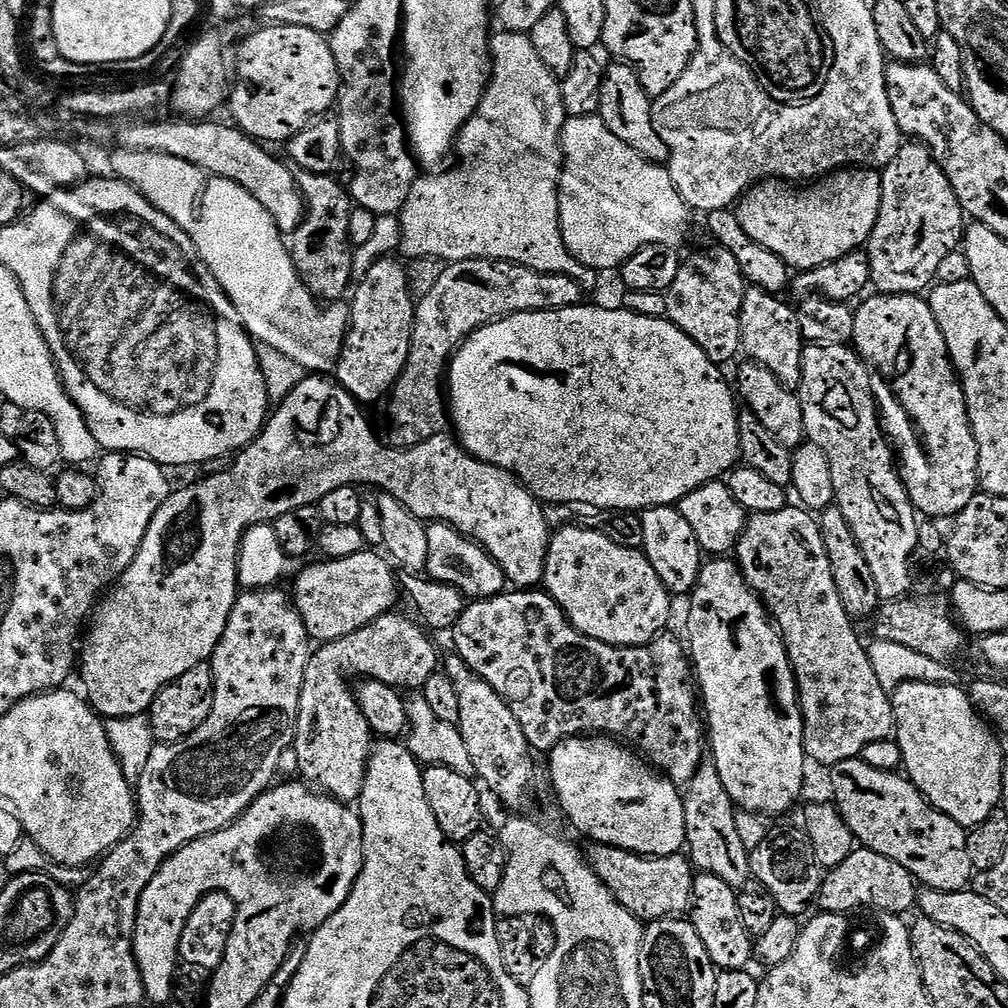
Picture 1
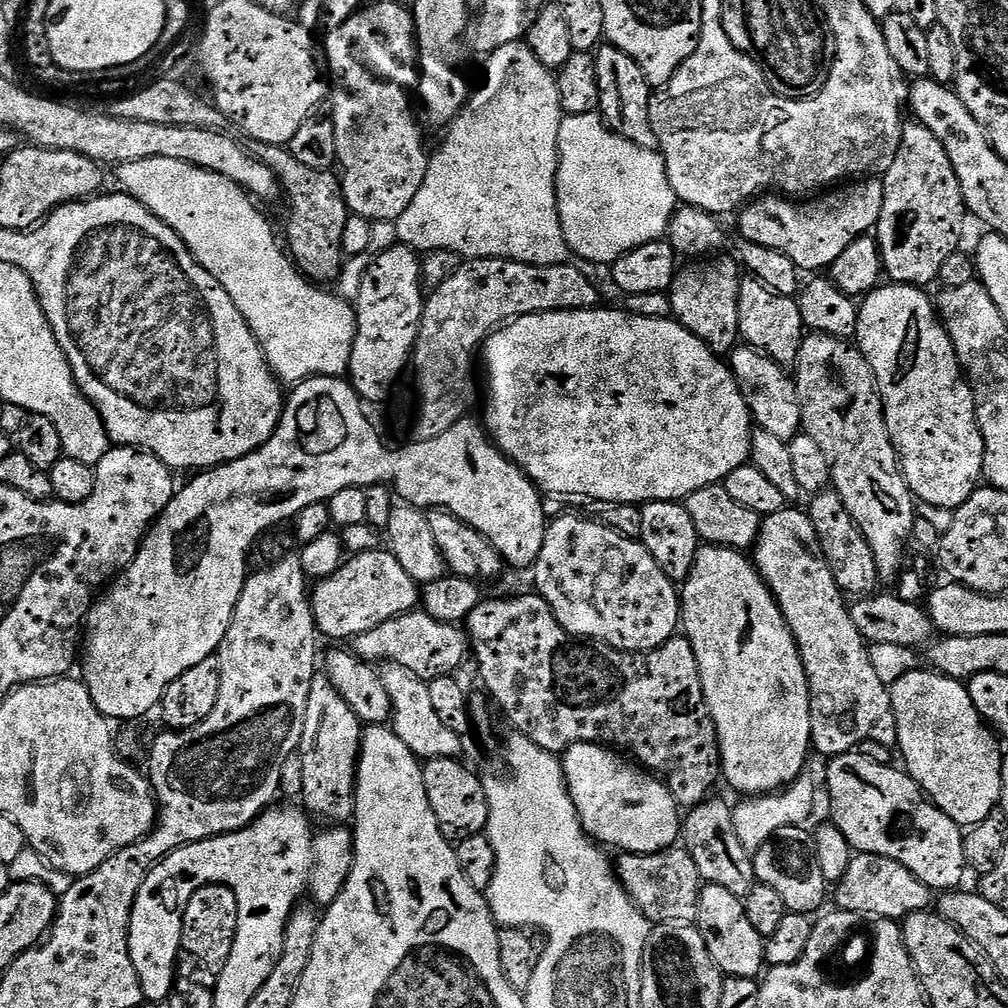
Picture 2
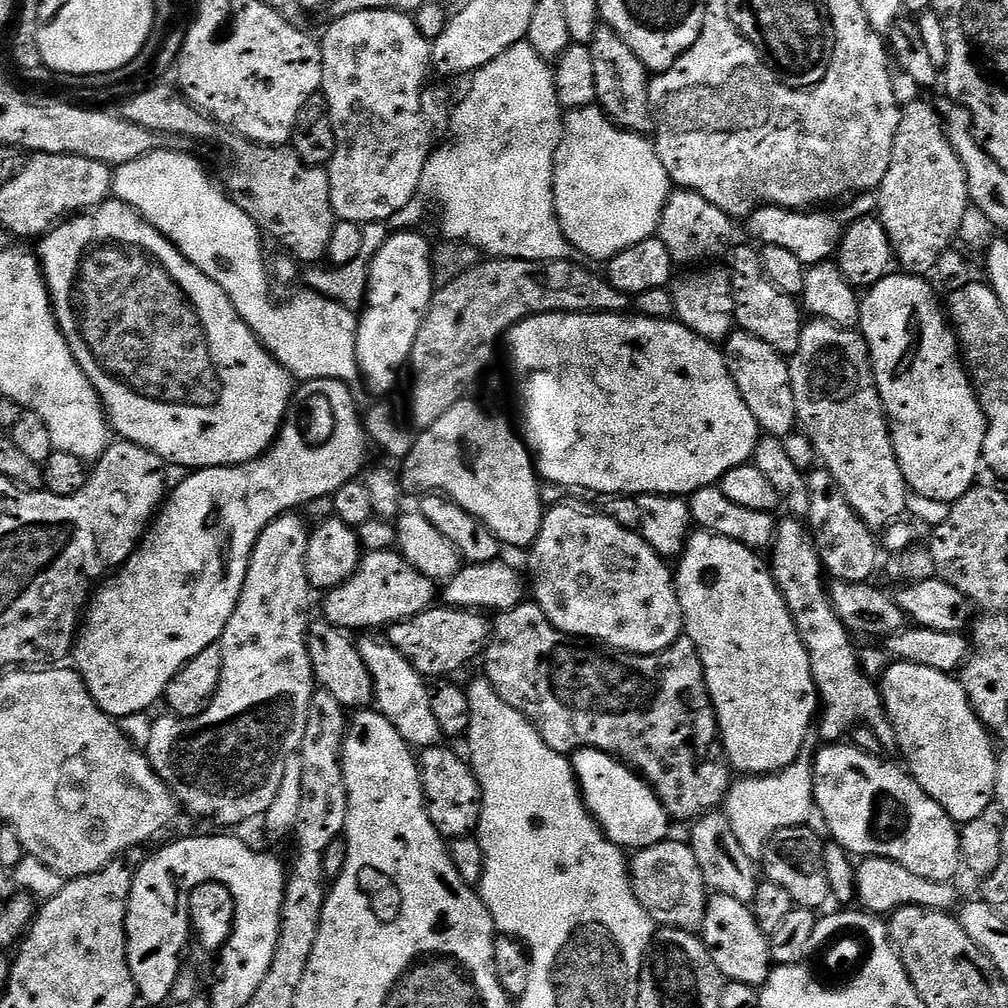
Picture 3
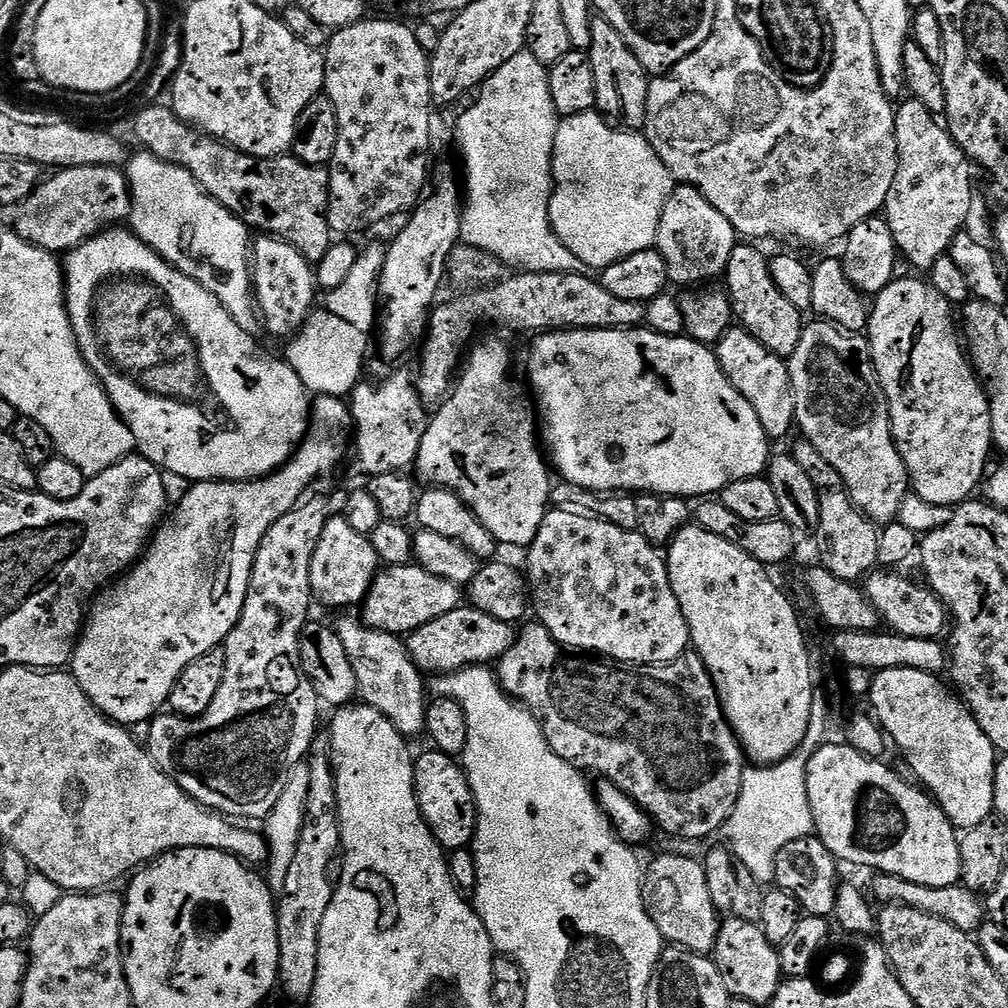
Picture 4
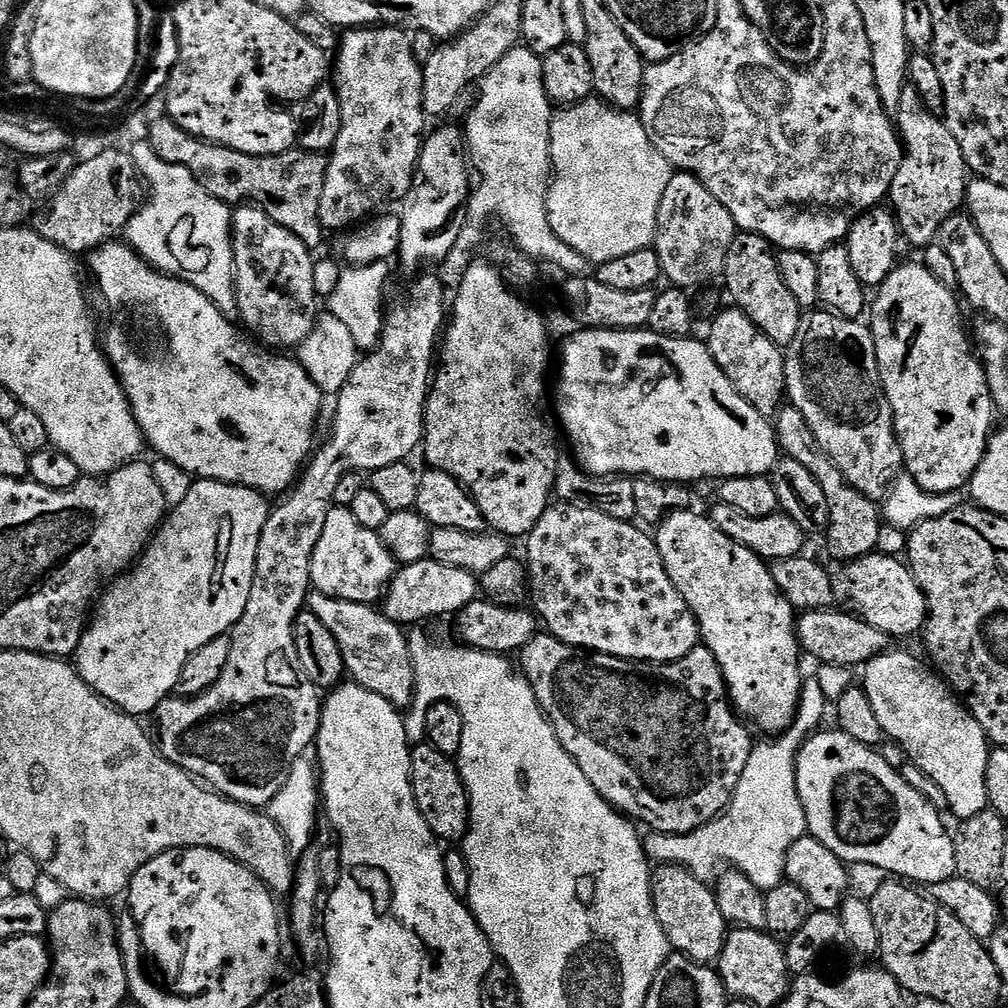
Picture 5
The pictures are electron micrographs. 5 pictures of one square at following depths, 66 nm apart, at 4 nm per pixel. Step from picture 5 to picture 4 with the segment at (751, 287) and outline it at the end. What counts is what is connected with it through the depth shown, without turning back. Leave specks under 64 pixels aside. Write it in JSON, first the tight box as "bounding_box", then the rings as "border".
{"bounding_box":[726,243,806,358],"border":[[[737,243],[734,254],[730,254],[726,287],[732,303],[732,315],[751,336],[766,346],[766,350],[775,356],[787,358],[794,354],[794,350],[798,350],[806,320],[794,302],[790,302],[790,298],[786,298],[786,294],[782,294],[782,290],[778,290],[774,284],[769,257],[764,257],[752,244],[755,243]]]}

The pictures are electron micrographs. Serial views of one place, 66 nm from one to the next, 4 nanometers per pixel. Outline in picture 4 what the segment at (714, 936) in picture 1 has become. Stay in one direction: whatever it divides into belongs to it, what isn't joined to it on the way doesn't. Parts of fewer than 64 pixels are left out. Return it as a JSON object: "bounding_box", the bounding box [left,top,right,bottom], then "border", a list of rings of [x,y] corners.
{"bounding_box":[714,916,782,1006],"border":[[[729,916],[718,930],[714,959],[722,982],[726,982],[729,997],[750,1000],[757,1006],[766,1006],[774,998],[782,983],[780,954],[777,945],[766,938],[763,928],[754,920]]]}

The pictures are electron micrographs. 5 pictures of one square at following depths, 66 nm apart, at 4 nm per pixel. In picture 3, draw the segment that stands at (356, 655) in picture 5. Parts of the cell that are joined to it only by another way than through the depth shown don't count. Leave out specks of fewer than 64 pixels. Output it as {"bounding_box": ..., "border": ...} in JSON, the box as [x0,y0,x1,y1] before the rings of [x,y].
{"bounding_box":[358,634,442,750],"border":[[[368,634],[364,641],[359,641],[358,647],[362,654],[362,662],[366,662],[366,670],[370,670],[374,704],[381,716],[387,718],[402,734],[402,738],[413,749],[425,750],[435,748],[441,743],[442,737],[438,721],[434,718],[432,709],[432,692],[428,688],[429,681],[421,676],[414,666],[387,639],[375,640],[375,635]]]}

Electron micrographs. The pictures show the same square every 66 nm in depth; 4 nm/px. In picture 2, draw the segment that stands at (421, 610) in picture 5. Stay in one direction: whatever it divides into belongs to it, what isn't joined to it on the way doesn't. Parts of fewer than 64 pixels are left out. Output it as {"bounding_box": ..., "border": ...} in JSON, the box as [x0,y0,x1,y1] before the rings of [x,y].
{"bounding_box":[310,550,420,642],"border":[[[377,550],[345,559],[340,569],[311,589],[310,601],[319,635],[336,640],[332,642],[344,642],[340,640],[351,641],[366,634],[366,630],[374,630],[374,626],[382,626],[382,622],[390,622],[390,618],[405,616],[407,612],[413,611],[420,604],[420,588],[412,581],[410,574],[402,570],[398,558],[394,558],[392,552]]]}

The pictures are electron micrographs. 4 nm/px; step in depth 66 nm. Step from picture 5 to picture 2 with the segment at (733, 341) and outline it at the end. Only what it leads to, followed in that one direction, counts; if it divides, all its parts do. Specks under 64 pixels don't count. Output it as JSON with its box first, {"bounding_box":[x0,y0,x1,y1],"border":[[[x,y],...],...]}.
{"bounding_box":[730,346,804,441],"border":[[[747,346],[732,349],[730,367],[755,427],[766,430],[766,434],[774,434],[774,438],[795,441],[795,436],[801,435],[804,419],[796,381],[790,375],[789,369],[783,364],[774,362],[765,352]]]}

